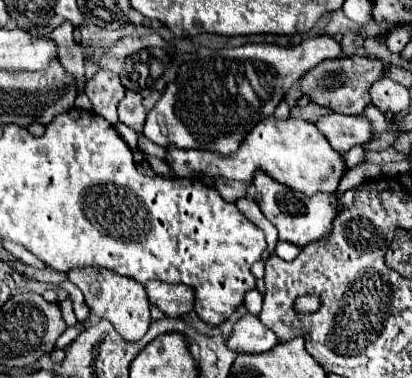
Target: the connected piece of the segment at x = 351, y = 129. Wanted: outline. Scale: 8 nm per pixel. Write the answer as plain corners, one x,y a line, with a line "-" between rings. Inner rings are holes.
334,112
320,116
314,124
332,144
332,148
336,148
336,152
346,152
354,144
364,144
372,138
372,128
362,116
344,116

